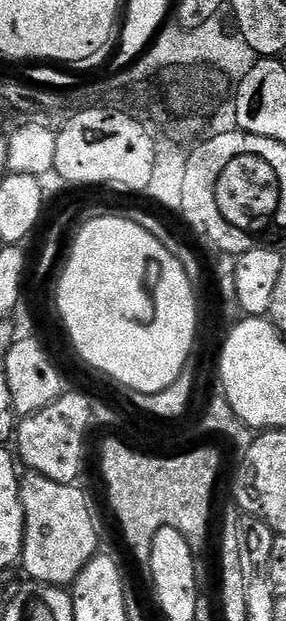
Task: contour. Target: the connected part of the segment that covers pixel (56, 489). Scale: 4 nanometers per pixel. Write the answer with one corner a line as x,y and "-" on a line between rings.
25,472
20,477
20,502
24,512
24,551
22,566
33,581
41,581
47,585
71,586
78,575
97,556
96,549
96,517
92,514
92,505
88,497
79,488
79,484
58,483
54,479
46,479
41,473

